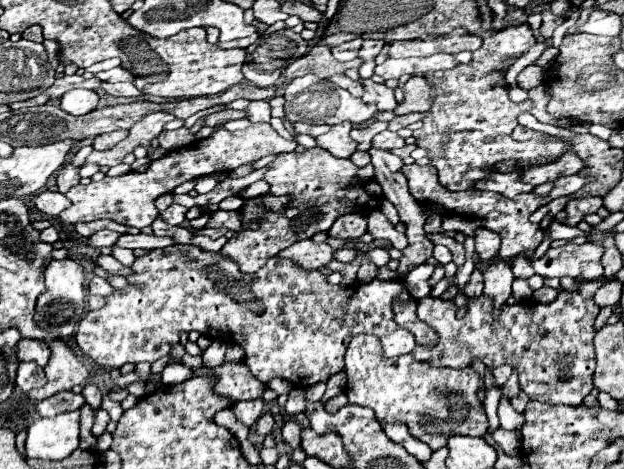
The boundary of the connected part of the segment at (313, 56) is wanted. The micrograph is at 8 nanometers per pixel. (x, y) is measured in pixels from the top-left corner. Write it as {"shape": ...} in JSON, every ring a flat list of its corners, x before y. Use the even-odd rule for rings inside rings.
{"shape":[[316,44,310,54,294,60,286,70,284,70,284,78,286,80,294,80,296,76,304,76,304,74,316,74,320,78,328,78,332,74,342,74,348,69,359,68,362,60,356,58,349,62,338,62,332,54,330,48,326,44]]}

